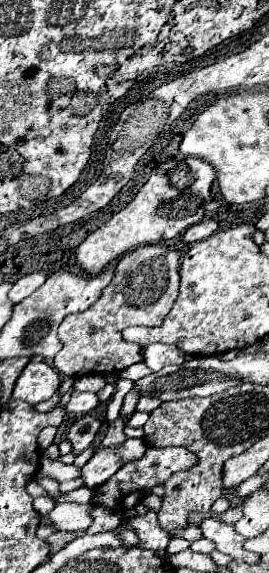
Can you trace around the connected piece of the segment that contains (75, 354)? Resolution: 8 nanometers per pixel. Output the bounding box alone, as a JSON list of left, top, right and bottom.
[53,243,179,377]

